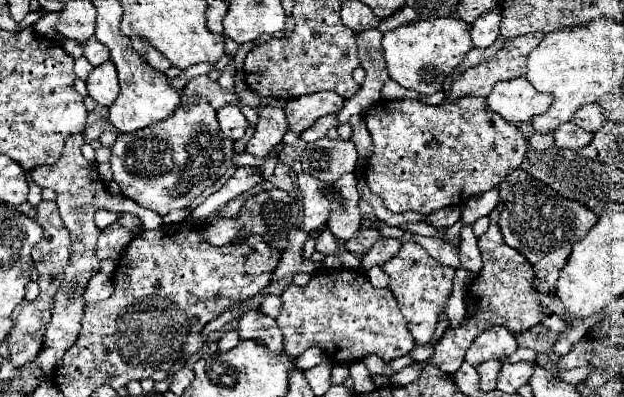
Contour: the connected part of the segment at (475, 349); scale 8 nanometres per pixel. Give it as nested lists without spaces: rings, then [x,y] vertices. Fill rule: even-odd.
[[[489,327],[487,331],[475,337],[471,347],[467,349],[465,361],[471,365],[479,365],[489,359],[507,357],[515,349],[517,349],[517,341],[505,327]]]

